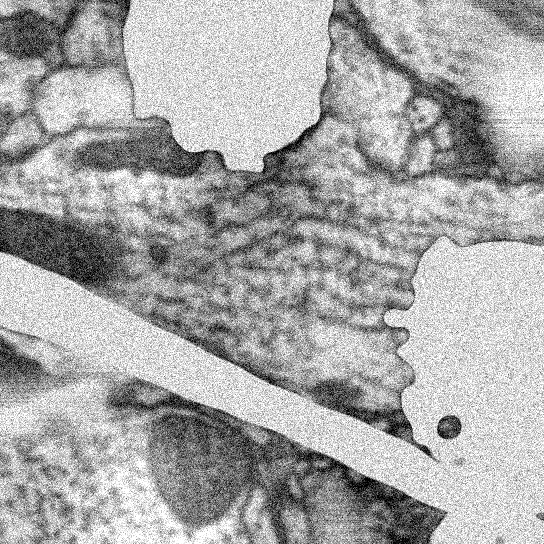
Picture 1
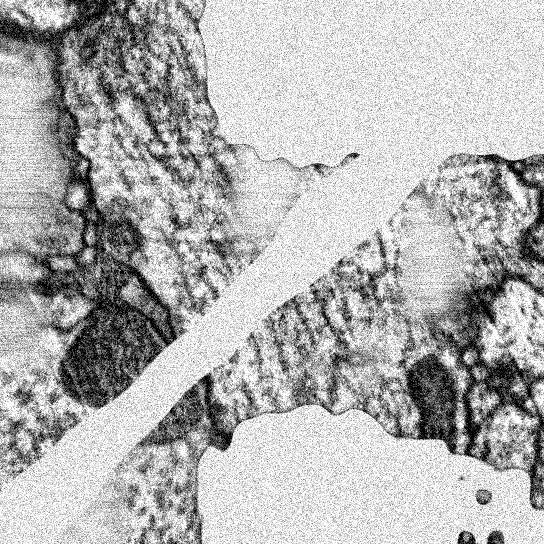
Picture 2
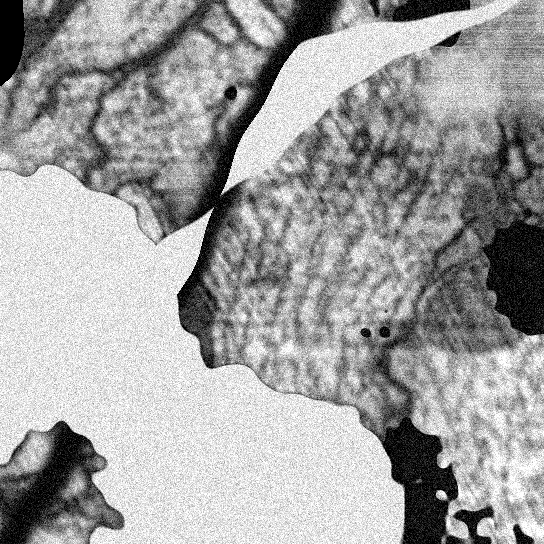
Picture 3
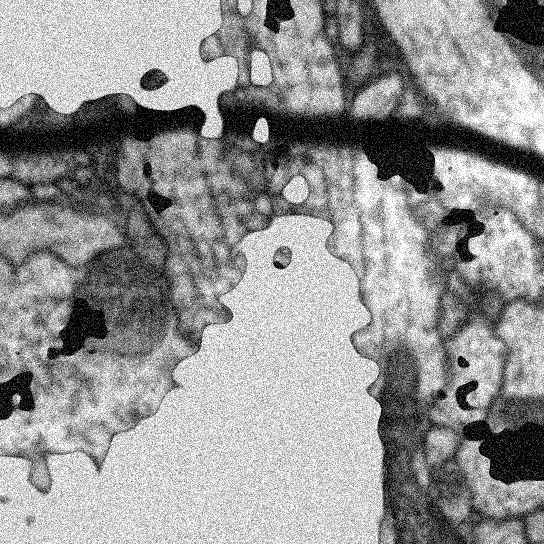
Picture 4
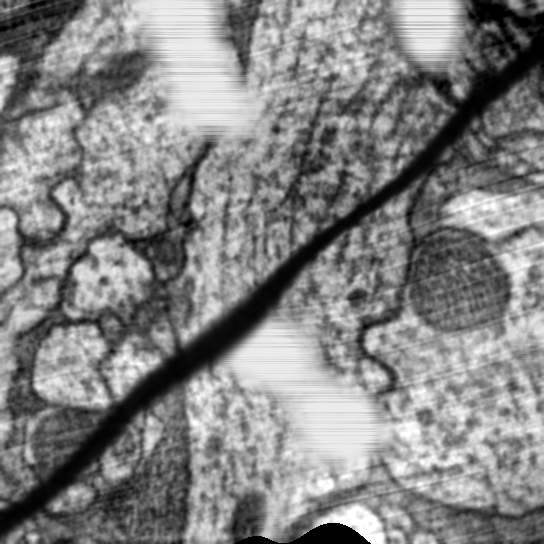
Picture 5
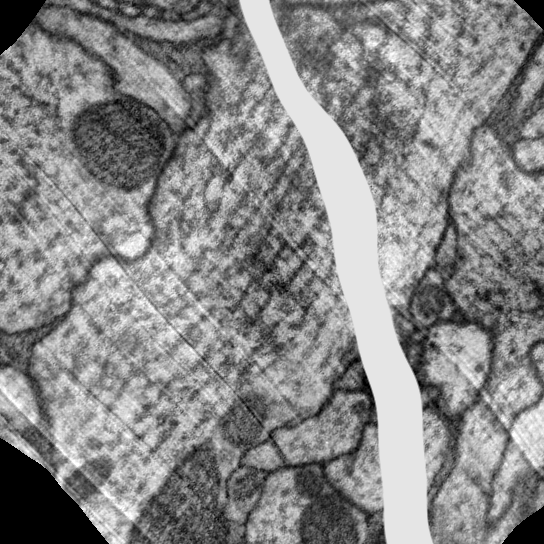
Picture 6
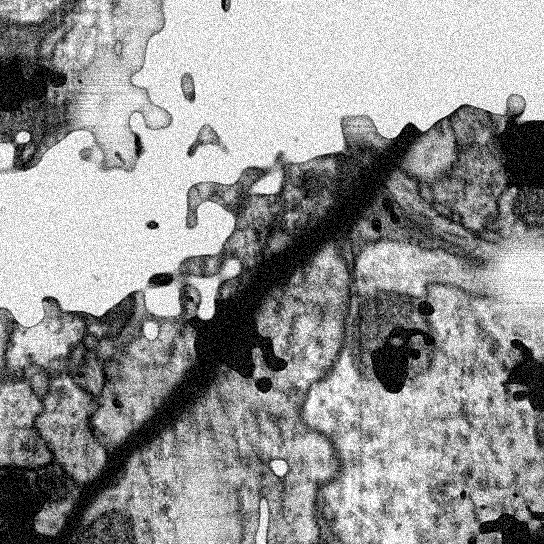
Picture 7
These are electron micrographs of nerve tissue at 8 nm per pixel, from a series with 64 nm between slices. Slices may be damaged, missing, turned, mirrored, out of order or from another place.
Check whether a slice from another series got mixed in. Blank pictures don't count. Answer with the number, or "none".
none

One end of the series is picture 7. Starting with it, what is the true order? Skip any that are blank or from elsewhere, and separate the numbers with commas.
7, 6, 5, 4, 3, 2, 1

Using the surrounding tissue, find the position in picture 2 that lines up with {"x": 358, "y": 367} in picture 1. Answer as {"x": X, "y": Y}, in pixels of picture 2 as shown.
{"x": 146, "y": 205}

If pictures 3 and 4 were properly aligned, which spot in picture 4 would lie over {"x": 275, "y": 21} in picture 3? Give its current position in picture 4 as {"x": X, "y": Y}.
{"x": 359, "y": 102}

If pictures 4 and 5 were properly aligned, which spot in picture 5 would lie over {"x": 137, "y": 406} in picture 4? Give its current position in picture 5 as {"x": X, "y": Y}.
{"x": 446, "y": 379}

